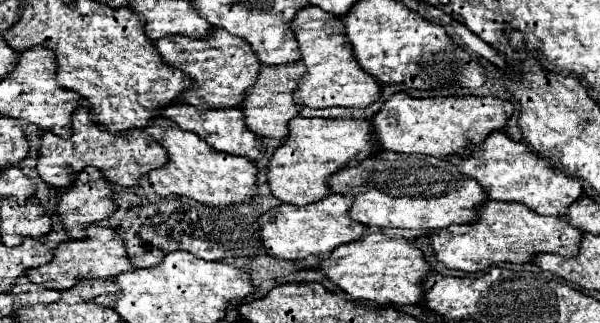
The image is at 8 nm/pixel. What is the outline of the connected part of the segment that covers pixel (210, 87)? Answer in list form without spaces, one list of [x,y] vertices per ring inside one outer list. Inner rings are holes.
[[[211,26],[205,38],[187,38],[187,36],[171,34],[171,36],[159,38],[159,42],[153,42],[153,44],[165,64],[181,70],[185,76],[193,80],[193,86],[181,92],[179,98],[185,104],[193,104],[199,108],[237,106],[245,90],[251,86],[251,82],[257,80],[257,74],[261,68],[261,62],[257,60],[255,52],[245,40],[215,26]]]

